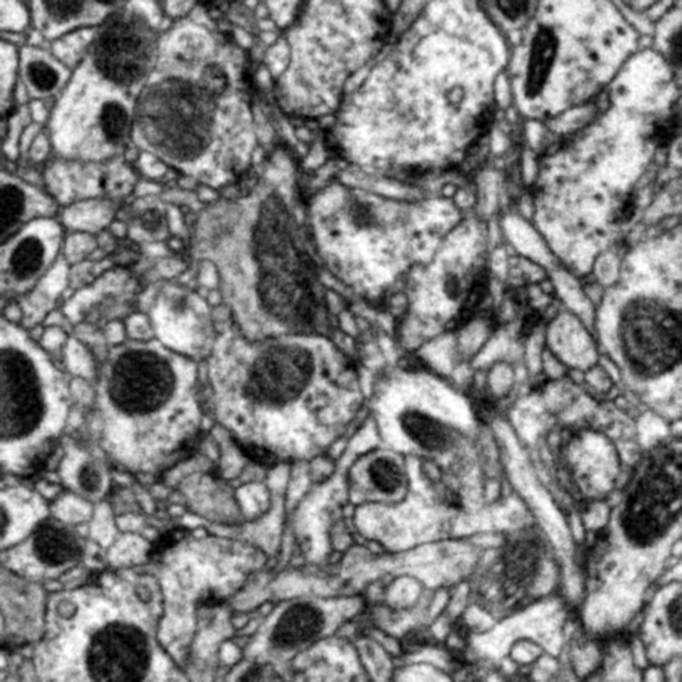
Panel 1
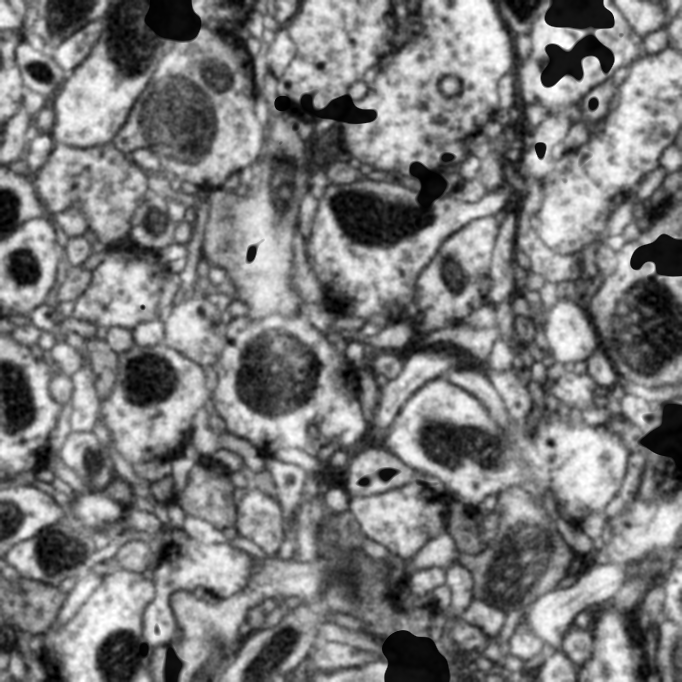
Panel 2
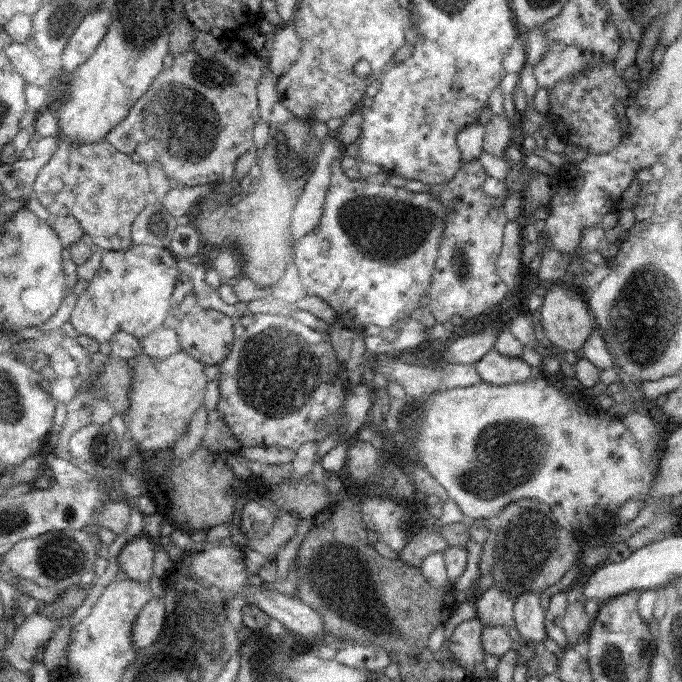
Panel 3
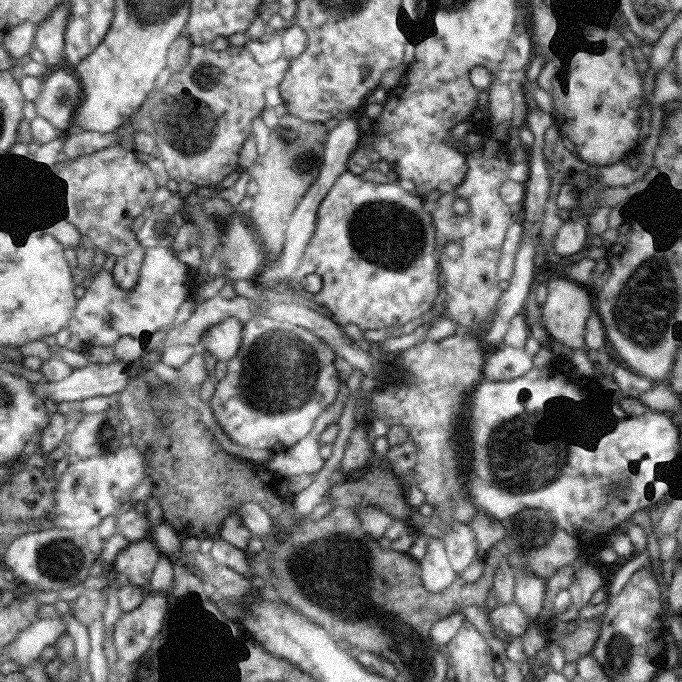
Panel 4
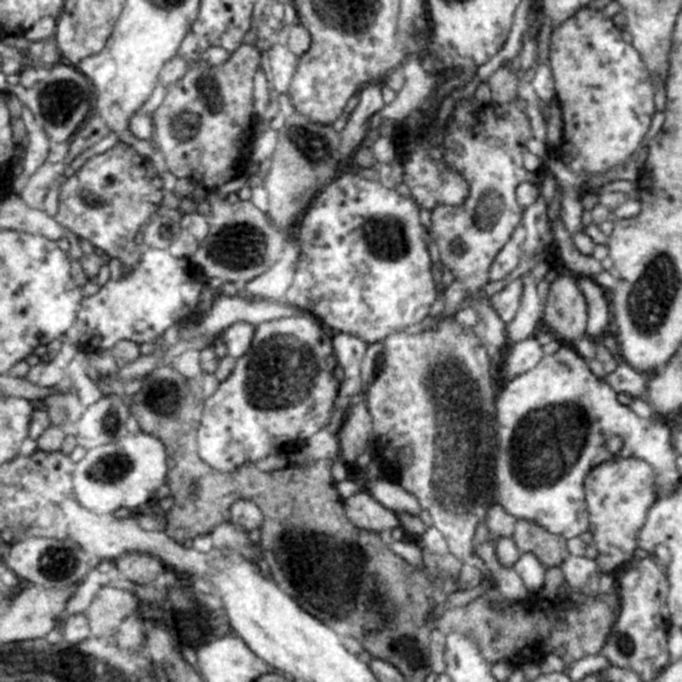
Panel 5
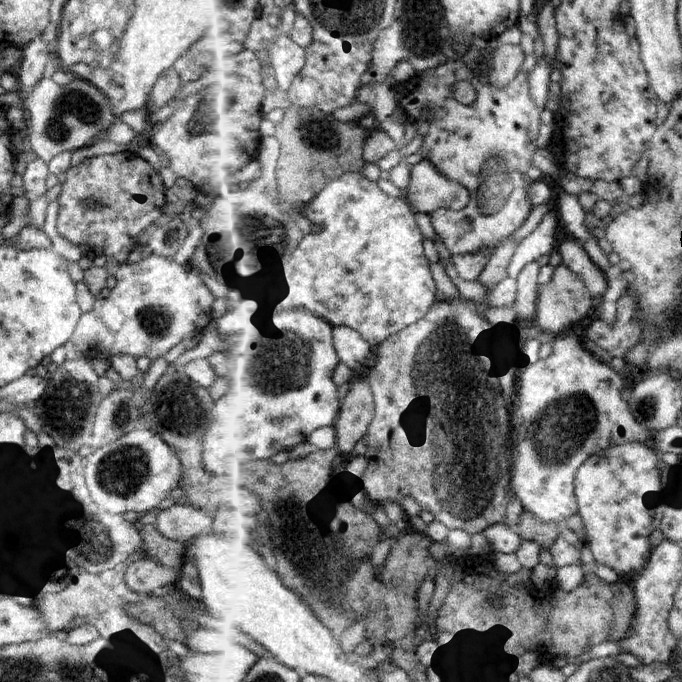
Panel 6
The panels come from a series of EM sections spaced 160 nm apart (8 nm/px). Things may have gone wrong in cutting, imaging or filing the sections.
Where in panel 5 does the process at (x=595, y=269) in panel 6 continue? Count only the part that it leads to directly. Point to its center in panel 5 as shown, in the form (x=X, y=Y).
(x=599, y=310)

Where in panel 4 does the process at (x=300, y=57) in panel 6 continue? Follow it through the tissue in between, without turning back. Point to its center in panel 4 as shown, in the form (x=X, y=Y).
(x=200, y=121)

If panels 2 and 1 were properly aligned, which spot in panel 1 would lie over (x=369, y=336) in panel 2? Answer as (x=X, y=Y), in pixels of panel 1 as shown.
(x=369, y=336)

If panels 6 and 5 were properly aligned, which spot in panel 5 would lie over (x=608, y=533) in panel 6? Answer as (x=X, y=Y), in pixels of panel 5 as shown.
(x=608, y=539)

